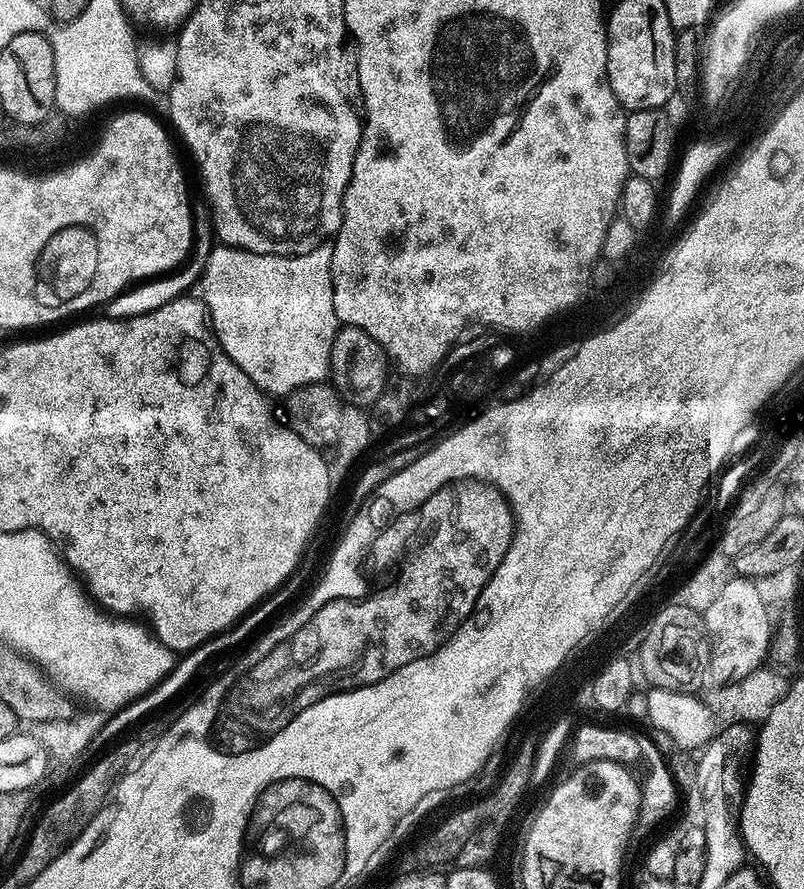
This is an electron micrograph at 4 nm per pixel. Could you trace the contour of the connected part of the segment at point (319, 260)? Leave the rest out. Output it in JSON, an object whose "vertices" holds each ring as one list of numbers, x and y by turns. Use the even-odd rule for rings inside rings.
{"vertices":[[331,243,297,256,254,254,241,248,216,246,199,278,198,292,225,354,269,397,287,398,296,388,329,379,334,338,342,327,334,310]]}

